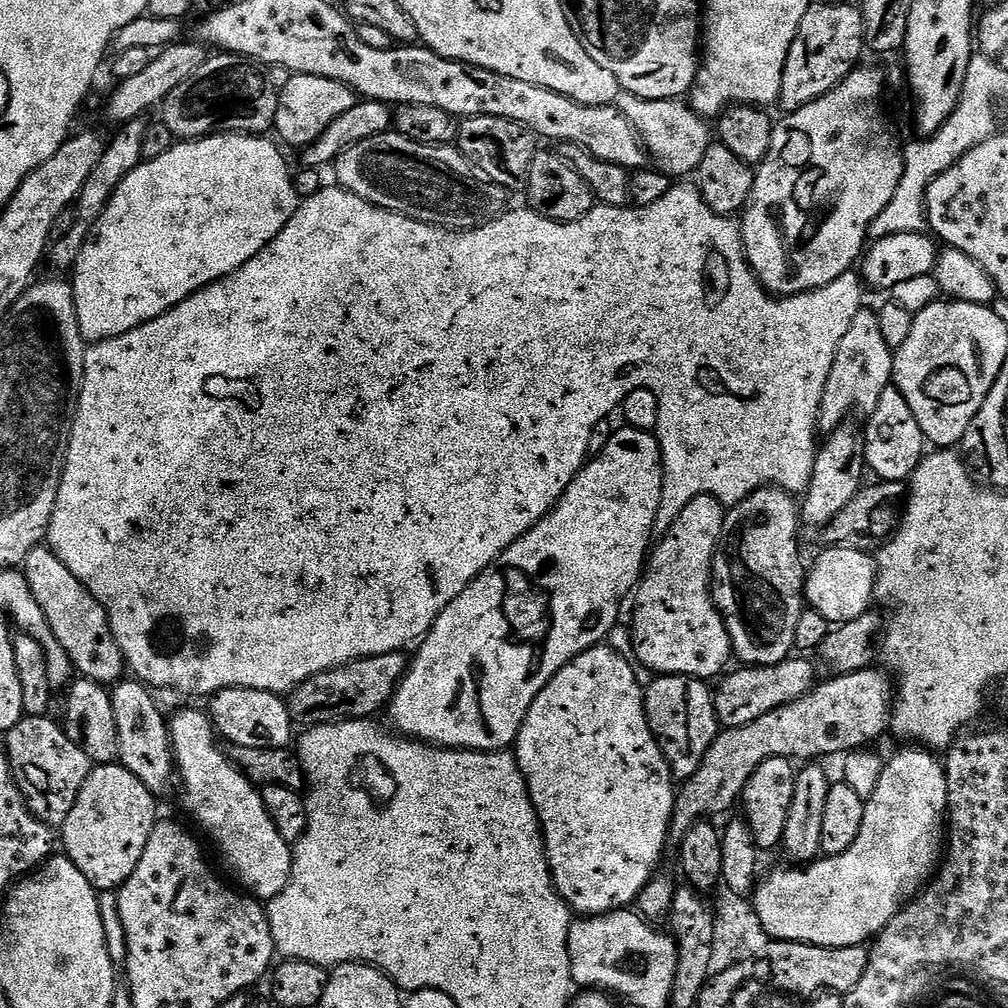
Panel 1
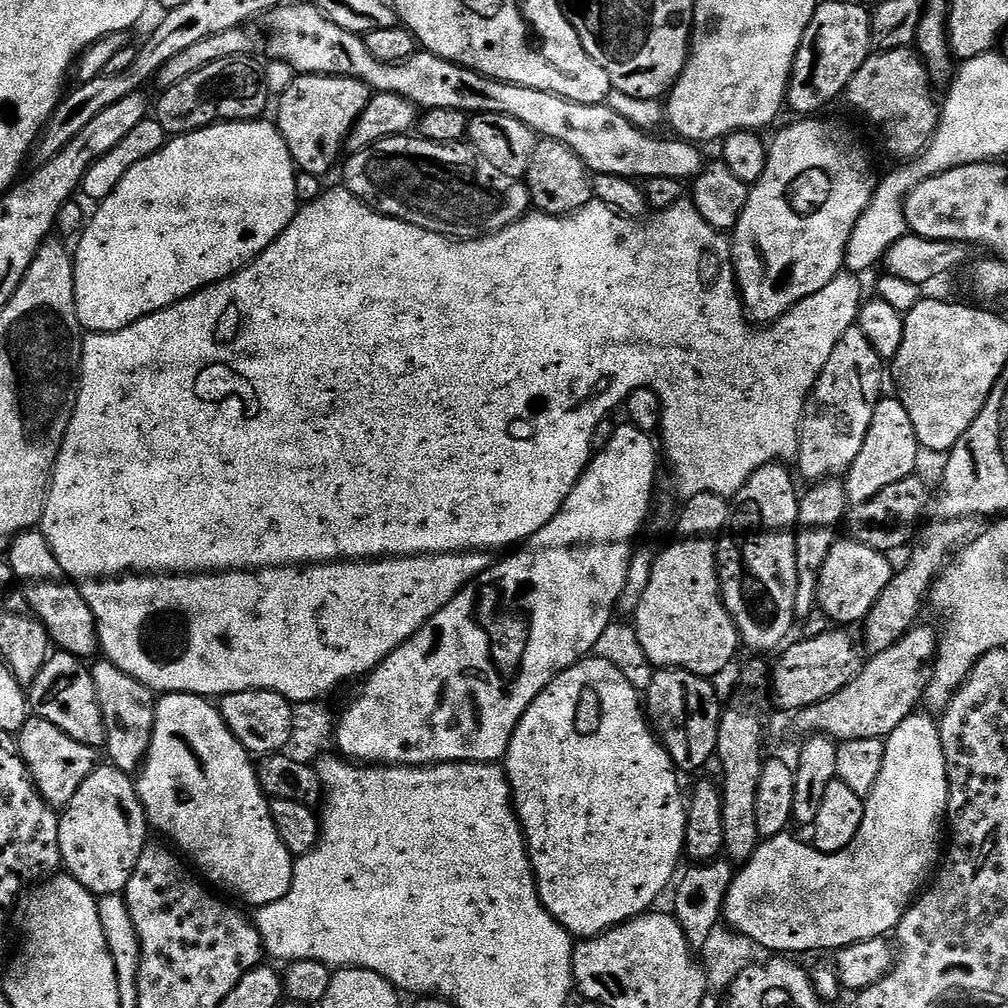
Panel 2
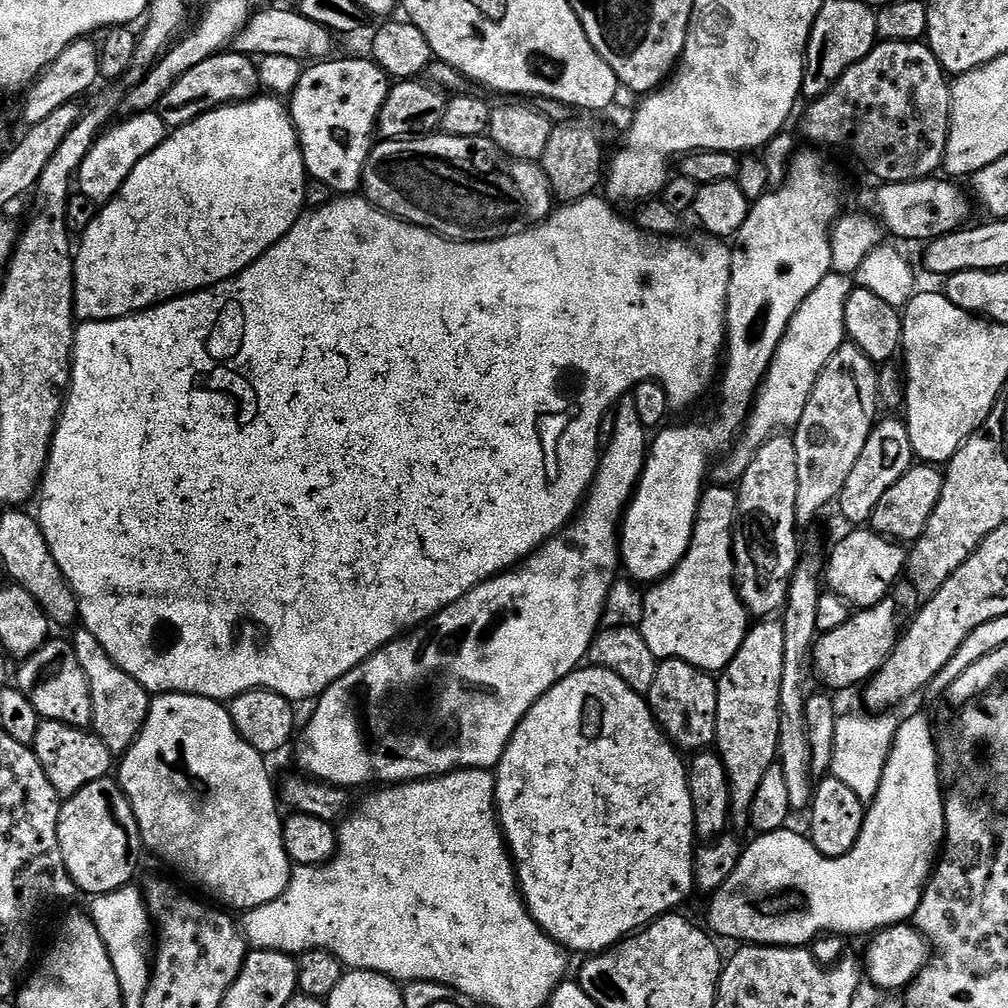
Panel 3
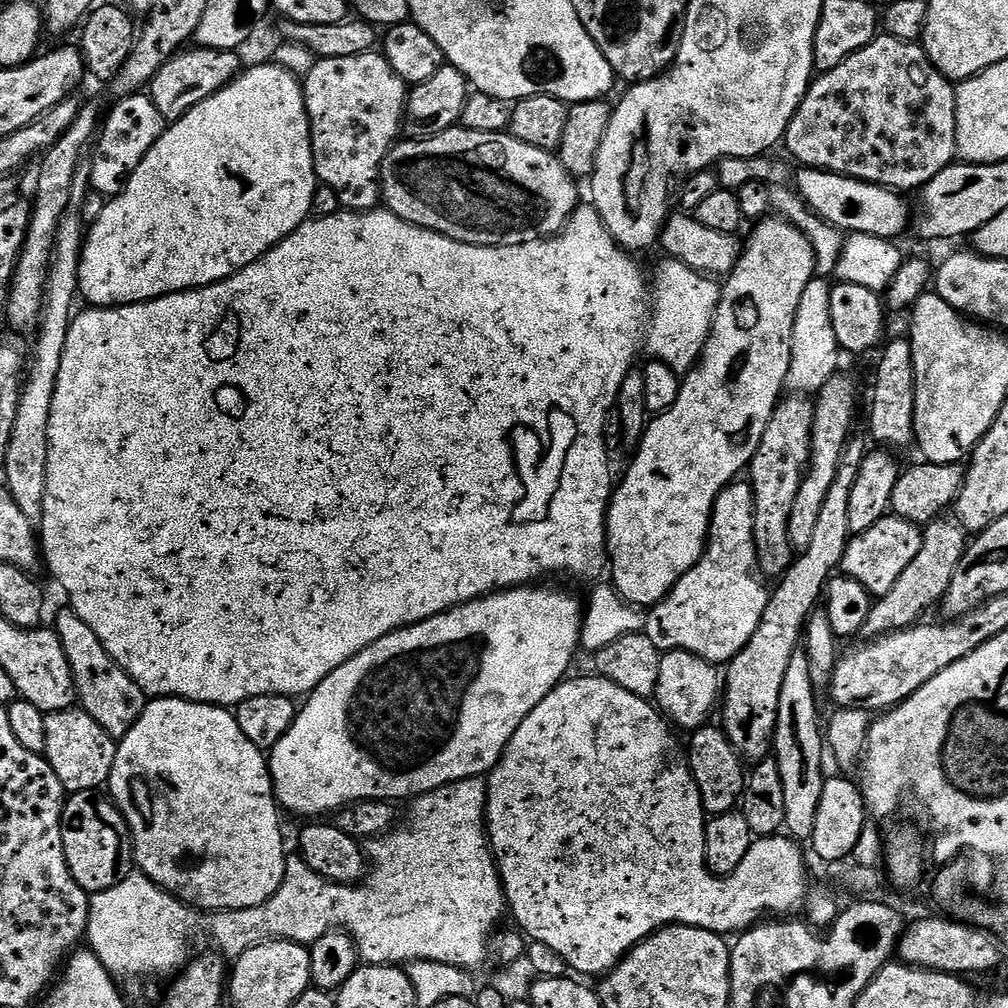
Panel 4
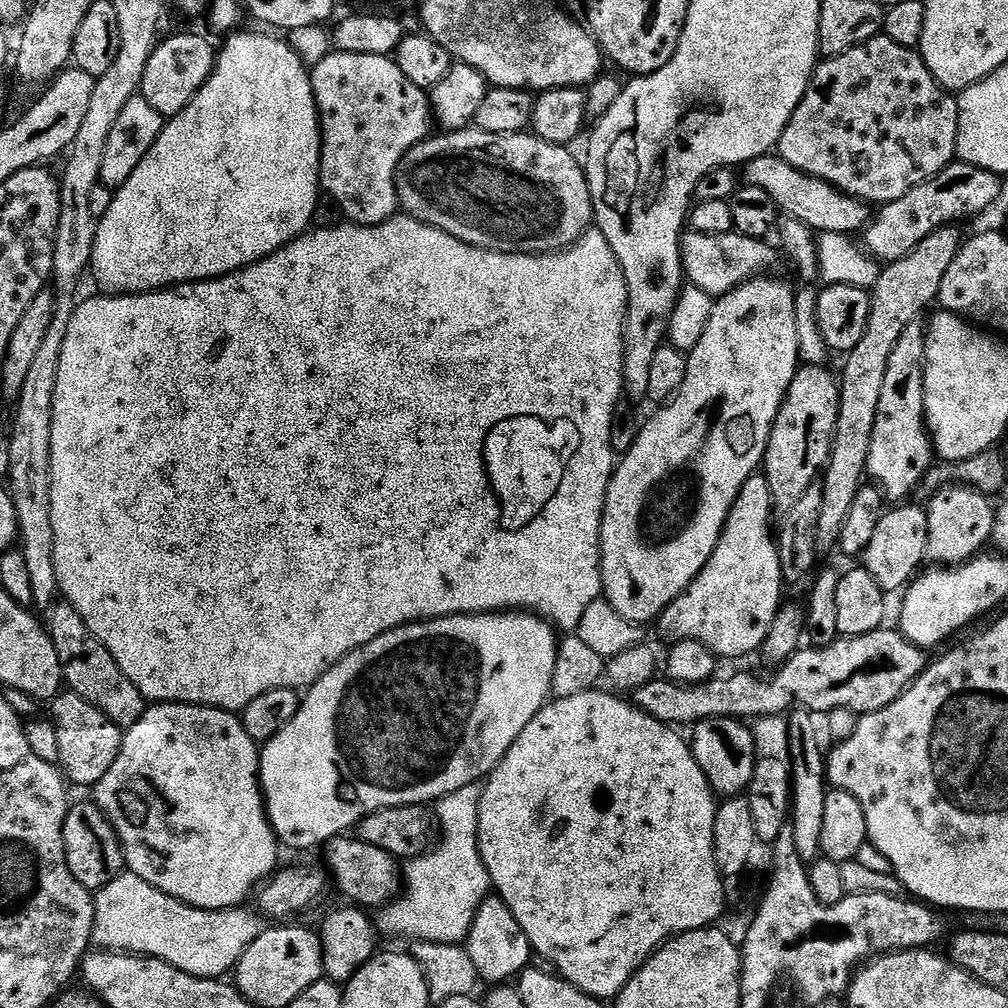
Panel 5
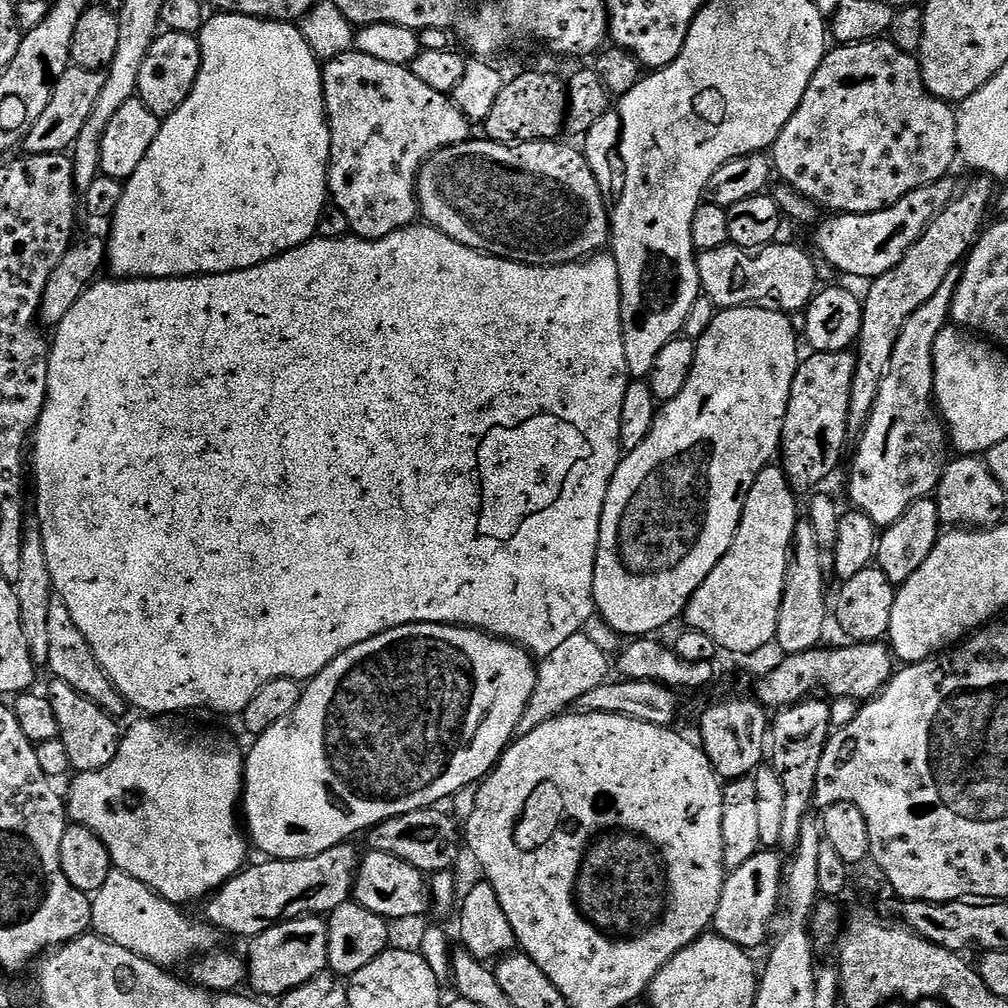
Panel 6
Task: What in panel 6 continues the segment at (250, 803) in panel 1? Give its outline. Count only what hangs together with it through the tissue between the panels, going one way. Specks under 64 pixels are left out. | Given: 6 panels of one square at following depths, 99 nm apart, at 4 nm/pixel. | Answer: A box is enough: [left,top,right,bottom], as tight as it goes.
[66,718,250,906]

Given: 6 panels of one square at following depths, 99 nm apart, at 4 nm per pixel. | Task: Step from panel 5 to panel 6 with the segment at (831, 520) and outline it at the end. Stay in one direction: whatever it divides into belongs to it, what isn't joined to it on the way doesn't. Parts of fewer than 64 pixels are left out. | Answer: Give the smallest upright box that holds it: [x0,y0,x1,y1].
[848,175,994,434]

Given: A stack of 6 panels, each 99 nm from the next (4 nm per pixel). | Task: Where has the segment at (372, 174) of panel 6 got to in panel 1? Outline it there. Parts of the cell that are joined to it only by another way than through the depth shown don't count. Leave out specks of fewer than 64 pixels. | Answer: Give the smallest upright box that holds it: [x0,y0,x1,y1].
[274,74,358,150]

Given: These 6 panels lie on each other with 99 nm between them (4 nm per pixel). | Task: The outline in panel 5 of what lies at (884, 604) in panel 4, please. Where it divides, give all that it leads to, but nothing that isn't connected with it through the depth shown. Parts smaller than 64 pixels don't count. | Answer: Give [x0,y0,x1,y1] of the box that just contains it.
[925,484,996,566]

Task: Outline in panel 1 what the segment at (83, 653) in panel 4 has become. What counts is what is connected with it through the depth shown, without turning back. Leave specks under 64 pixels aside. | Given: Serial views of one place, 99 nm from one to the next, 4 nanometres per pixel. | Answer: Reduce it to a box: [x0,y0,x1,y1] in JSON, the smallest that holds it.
[110,678,177,798]

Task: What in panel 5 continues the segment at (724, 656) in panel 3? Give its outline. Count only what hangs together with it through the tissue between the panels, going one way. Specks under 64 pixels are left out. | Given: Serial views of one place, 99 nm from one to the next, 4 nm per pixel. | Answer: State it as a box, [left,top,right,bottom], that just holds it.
[658,474,786,657]

